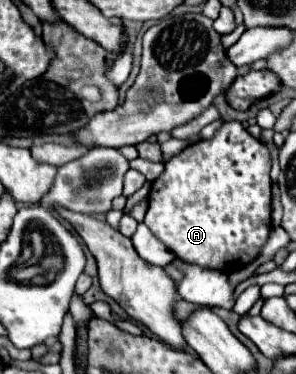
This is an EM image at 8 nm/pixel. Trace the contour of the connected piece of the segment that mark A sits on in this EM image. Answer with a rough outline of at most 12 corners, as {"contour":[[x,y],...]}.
{"contour":[[239,121],[151,183],[145,225],[183,261],[249,265],[271,157]]}

